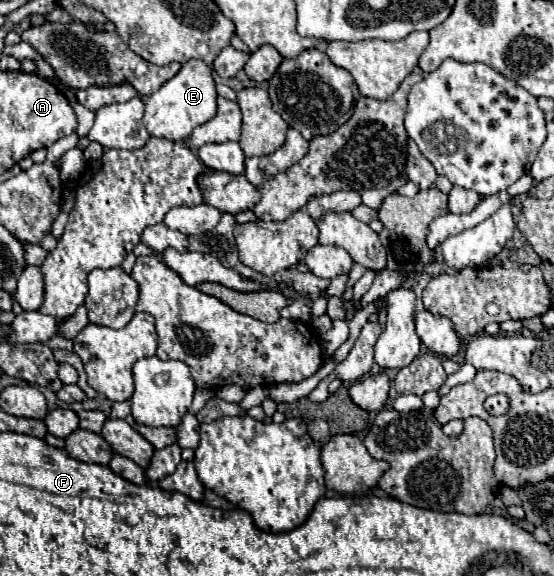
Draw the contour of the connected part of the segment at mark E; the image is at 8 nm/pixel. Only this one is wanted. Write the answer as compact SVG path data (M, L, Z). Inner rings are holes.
M190 59L170 81L166 81L156 93L144 99L144 127L148 129L148 133L152 137L164 137L176 143L184 143L198 125L210 121L216 115L218 101L218 91L212 73L214 71L208 63L200 59Z

